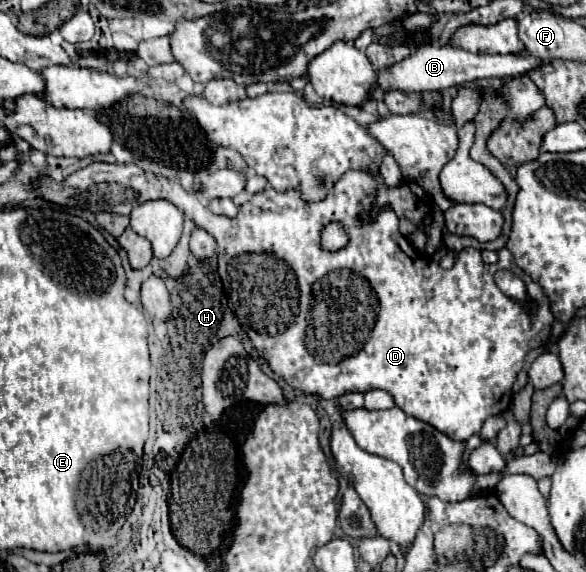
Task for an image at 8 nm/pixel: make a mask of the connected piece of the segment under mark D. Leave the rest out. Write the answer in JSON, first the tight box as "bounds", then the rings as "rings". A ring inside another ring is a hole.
{"bounds":[41,162,553,440],"rings":[[[93,162],[63,182],[55,182],[53,178],[43,180],[41,190],[45,200],[61,206],[115,214],[129,214],[133,204],[147,200],[171,200],[185,216],[217,240],[219,276],[231,310],[251,338],[257,354],[263,356],[269,368],[283,376],[289,386],[321,398],[381,388],[395,398],[403,412],[431,424],[453,440],[467,440],[481,430],[489,416],[501,414],[511,406],[511,388],[523,368],[525,354],[543,346],[551,334],[553,314],[549,298],[543,288],[515,264],[507,248],[499,250],[497,264],[485,264],[479,250],[465,248],[456,257],[455,266],[443,270],[435,260],[421,260],[421,254],[407,244],[393,212],[381,212],[375,220],[357,222],[357,214],[367,208],[367,200],[371,200],[371,176],[359,170],[345,172],[319,202],[303,200],[301,192],[293,188],[285,192],[265,188],[245,202],[235,218],[215,216],[197,196],[185,192],[179,182],[145,172],[137,164],[119,166]],[[331,222],[339,222],[349,236],[345,248],[337,252],[321,248],[321,230]],[[241,254],[255,254],[255,260],[237,260]],[[499,270],[515,272],[527,284],[531,300],[539,304],[535,312],[525,314],[517,302],[503,296],[493,280]]]}

